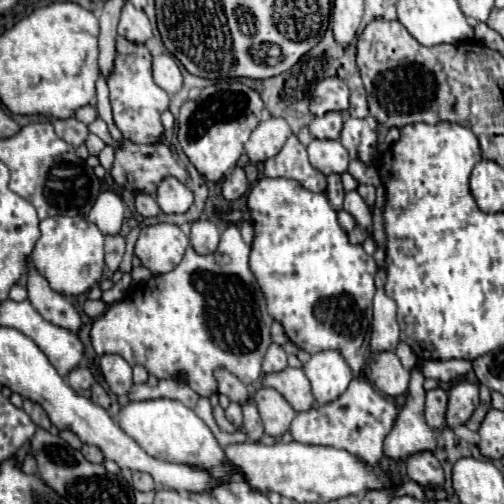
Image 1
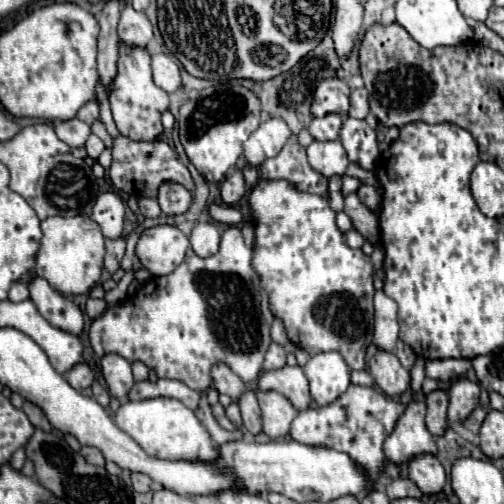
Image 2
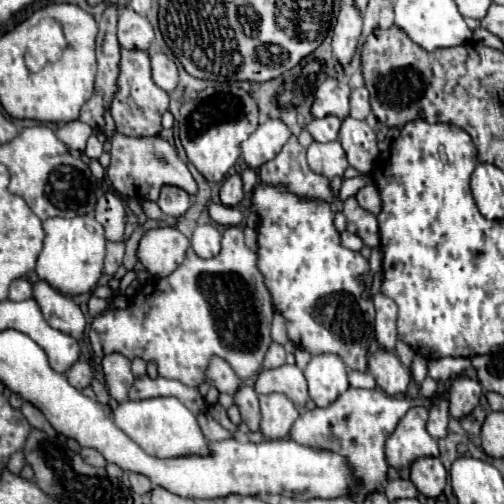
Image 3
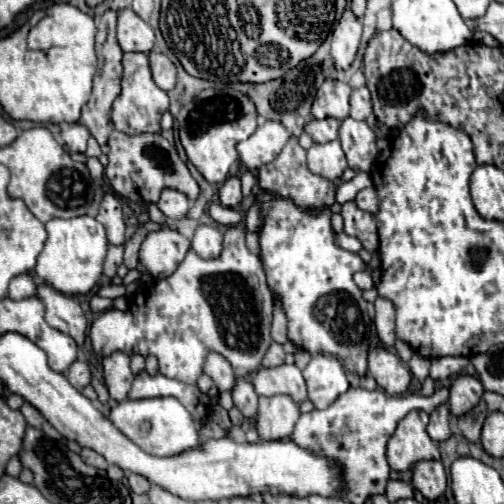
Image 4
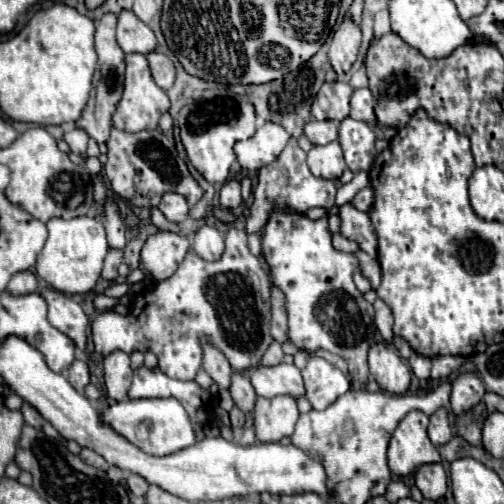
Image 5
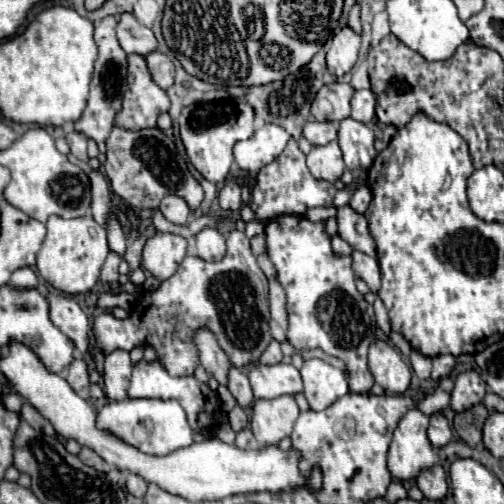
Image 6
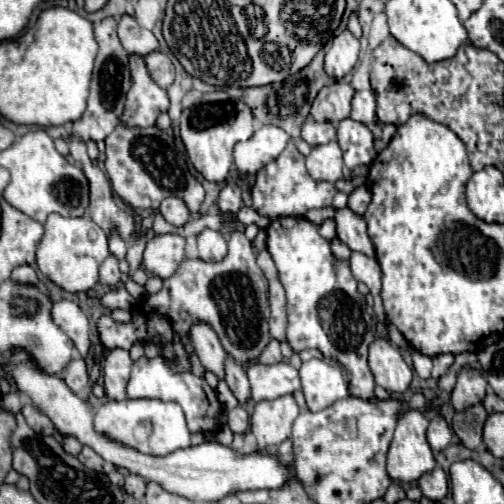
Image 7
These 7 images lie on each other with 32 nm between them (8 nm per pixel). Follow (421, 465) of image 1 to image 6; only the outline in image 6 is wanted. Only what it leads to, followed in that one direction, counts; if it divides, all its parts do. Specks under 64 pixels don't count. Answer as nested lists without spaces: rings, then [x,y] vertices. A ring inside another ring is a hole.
[[[440,464],[420,472],[416,476],[416,484],[428,500],[442,500],[446,496],[446,490],[448,490],[446,474],[444,474],[444,468]]]

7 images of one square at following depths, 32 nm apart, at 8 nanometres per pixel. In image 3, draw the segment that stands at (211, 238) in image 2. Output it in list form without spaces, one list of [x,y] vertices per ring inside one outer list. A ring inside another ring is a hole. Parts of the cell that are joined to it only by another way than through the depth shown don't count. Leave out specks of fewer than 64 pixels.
[[[198,224],[190,242],[192,242],[192,250],[200,256],[200,258],[212,258],[220,252],[220,240],[222,234],[218,228],[214,228],[212,224]]]

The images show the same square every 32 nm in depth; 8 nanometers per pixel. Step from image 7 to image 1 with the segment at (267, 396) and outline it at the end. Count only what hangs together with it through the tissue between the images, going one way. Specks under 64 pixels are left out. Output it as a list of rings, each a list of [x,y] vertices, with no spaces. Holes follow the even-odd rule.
[[[284,368],[282,372],[266,374],[262,380],[262,386],[278,390],[288,400],[288,404],[292,404],[296,412],[310,410],[314,404],[308,378],[300,368]]]

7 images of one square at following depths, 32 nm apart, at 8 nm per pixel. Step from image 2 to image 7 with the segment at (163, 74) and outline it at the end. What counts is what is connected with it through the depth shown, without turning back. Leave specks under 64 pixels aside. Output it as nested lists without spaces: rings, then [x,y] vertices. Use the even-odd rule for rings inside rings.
[[[150,52],[148,56],[144,56],[148,72],[152,76],[152,80],[162,86],[168,88],[174,82],[174,64],[170,62],[170,58],[162,52]]]

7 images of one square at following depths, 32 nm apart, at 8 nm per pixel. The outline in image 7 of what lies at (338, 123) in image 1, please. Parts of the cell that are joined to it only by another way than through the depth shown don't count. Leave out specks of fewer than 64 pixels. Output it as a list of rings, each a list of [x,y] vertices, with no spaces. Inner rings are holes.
[[[306,120],[306,124],[302,126],[302,138],[310,144],[310,146],[318,146],[318,144],[328,144],[332,140],[336,140],[336,126],[328,124],[328,122],[316,122],[316,120]]]

